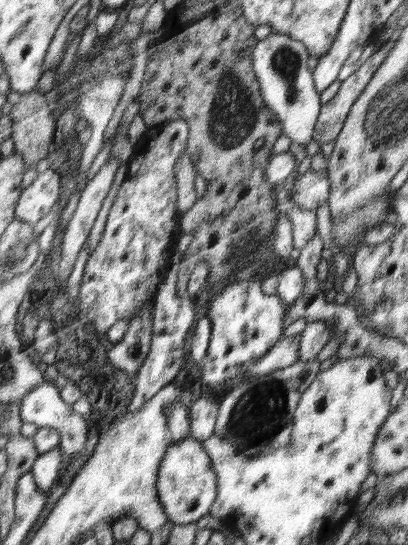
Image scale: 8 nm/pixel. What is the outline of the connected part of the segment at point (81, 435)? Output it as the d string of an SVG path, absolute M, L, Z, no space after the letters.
M42 382L40 386L34 388L19 403L20 417L23 423L31 423L38 428L51 427L60 434L62 455L68 459L78 457L82 453L86 441L88 441L87 422L82 416L73 411L72 406L68 405L59 394L59 385L55 383Z

